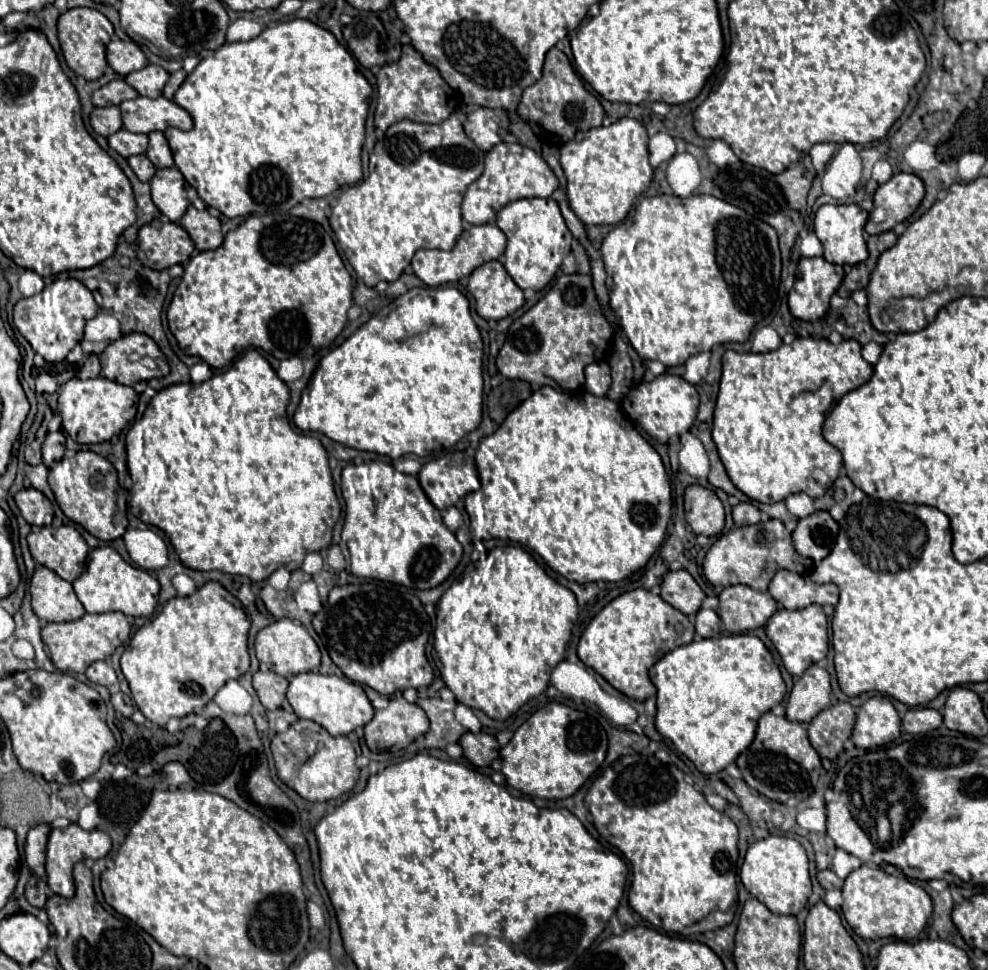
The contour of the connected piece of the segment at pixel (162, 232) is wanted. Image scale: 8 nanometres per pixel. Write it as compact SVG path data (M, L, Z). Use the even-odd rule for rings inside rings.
M156 218L138 232L138 260L148 268L166 270L190 258L192 250L188 232L166 218Z

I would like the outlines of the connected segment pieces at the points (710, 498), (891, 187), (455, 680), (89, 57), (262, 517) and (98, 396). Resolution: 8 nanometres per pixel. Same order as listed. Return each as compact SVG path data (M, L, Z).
M692 484L684 494L686 522L696 534L716 536L724 528L724 506L720 498L700 484Z
M894 174L886 184L878 186L874 194L874 206L882 206L888 218L880 224L868 220L868 234L882 234L892 230L898 222L908 220L924 198L924 182L916 174Z
M522 546L494 548L486 560L470 564L462 578L456 580L438 602L433 642L436 665L460 704L482 710L494 720L506 720L522 704L548 688L550 672L564 660L576 618L578 604L574 592L550 578L528 550Z
M72 8L66 10L58 20L58 38L62 44L62 54L66 64L86 80L96 80L104 74L106 68L106 44L114 35L110 20L94 8Z
M254 348L246 350L242 358L238 358L232 368L228 368L222 374L212 376L212 380L204 382L210 384L210 396L196 396L194 388L190 384L174 384L168 386L150 400L144 416L130 428L126 436L126 450L128 450L128 472L134 482L130 490L130 508L132 512L148 526L160 528L172 542L174 550L178 552L184 566L192 570L222 570L228 574L240 574L248 576L250 580L266 580L276 568L284 566L286 570L296 570L302 566L306 554L320 552L322 548L328 548L332 542L332 518L334 524L340 518L340 502L334 492L332 484L332 472L328 466L328 454L318 438L304 436L292 430L290 420L286 416L286 404L290 402L290 390L288 386L276 376L274 368L268 364L266 358L262 358Z
M104 376L80 380L72 378L60 388L58 412L62 416L62 426L68 436L78 444L96 444L106 442L112 436L120 434L137 413L138 394L133 387L118 384Z

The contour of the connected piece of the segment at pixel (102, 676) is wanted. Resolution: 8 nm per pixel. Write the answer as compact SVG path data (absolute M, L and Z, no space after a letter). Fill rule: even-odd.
M100 660L100 662L94 662L94 664L88 666L88 670L86 670L86 678L88 678L90 682L94 682L94 684L102 684L102 686L106 686L106 688L110 688L112 684L118 682L114 668L112 668L110 664L102 662L102 660Z

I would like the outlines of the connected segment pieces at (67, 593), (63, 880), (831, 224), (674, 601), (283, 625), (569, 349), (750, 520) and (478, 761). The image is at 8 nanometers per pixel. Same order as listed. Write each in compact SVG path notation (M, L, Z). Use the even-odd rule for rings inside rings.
M38 566L32 582L32 610L40 620L46 622L70 622L86 614L84 606L76 598L72 584L62 580L56 572L46 566Z
M70 824L66 828L54 828L50 832L48 838L48 848L46 848L46 880L48 886L64 898L72 898L74 896L74 878L72 878L72 868L76 862L84 860L84 858L104 858L112 848L112 840L106 832L100 830L84 830L78 824Z
M844 204L844 206L820 206L814 218L814 232L824 246L824 258L832 264L860 264L868 258L866 240L864 240L864 224L868 220L868 212L862 210L858 204Z
M686 570L668 572L664 576L660 596L668 604L672 604L674 608L678 608L680 612L684 612L688 616L696 614L700 604L702 604L702 600L706 598L702 588L696 584L696 580Z
M290 618L276 620L270 626L262 628L256 636L254 648L256 648L258 662L262 666L266 666L268 670L284 676L284 678L296 676L296 674L302 674L302 672L312 672L312 670L318 670L318 666L320 666L318 644L314 642L314 638L306 632L306 628L302 624L298 624Z
M558 276L552 288L524 316L514 320L500 348L496 366L504 378L528 380L532 388L550 384L564 392L584 386L584 366L602 358L612 340L612 326L604 318L592 288L592 276Z
M738 504L732 508L732 518L736 526L750 526L760 522L760 510L754 504Z
M466 732L460 740L460 746L464 748L464 756L474 766L488 766L500 754L498 740L486 732L480 732L480 734Z

